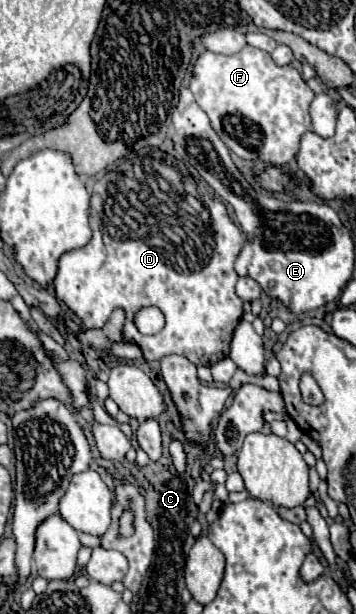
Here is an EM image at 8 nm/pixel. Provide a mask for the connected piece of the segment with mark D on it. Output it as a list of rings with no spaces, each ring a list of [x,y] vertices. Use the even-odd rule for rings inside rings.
[[[151,149],[147,151],[145,155],[133,155],[125,161],[121,161],[113,171],[107,173],[107,177],[99,179],[93,187],[93,195],[91,195],[91,215],[89,215],[89,223],[93,227],[93,239],[87,243],[87,247],[83,249],[75,249],[75,251],[69,251],[65,253],[61,259],[59,259],[59,271],[57,271],[57,277],[53,281],[55,285],[55,295],[59,301],[63,301],[83,323],[83,327],[103,327],[103,323],[109,319],[109,315],[113,313],[113,309],[123,309],[125,311],[125,327],[123,327],[123,333],[125,333],[125,339],[139,345],[145,359],[147,361],[153,361],[153,359],[161,359],[163,355],[169,355],[169,353],[177,353],[177,355],[185,355],[191,363],[195,365],[213,365],[221,359],[225,359],[229,355],[229,343],[231,343],[231,337],[233,337],[233,331],[237,327],[237,323],[241,321],[241,315],[243,315],[243,301],[237,297],[235,293],[235,283],[237,283],[237,273],[233,269],[233,263],[243,247],[243,233],[241,229],[229,219],[229,213],[225,209],[225,205],[215,197],[211,195],[207,183],[199,177],[199,173],[195,173],[195,169],[189,169],[183,161],[175,159],[173,155],[169,153],[163,153],[159,149]],[[145,305],[155,305],[163,311],[167,323],[165,323],[165,329],[159,331],[157,335],[153,337],[147,337],[147,335],[141,335],[133,323],[133,315],[137,313],[137,309],[145,307]]]

